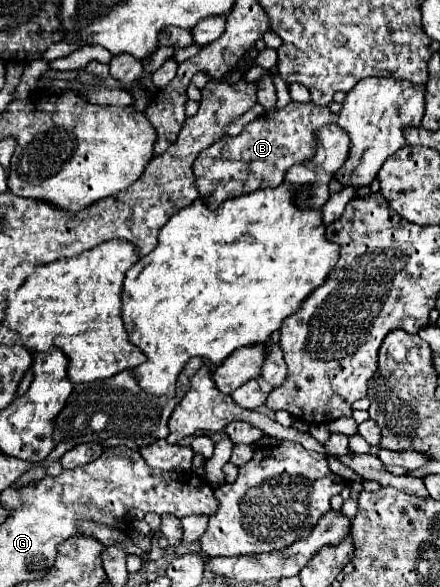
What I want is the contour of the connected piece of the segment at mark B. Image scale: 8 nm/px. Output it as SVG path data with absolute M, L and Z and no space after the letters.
M289 102L283 110L265 112L247 124L239 136L225 136L221 142L211 144L197 156L193 174L199 196L207 206L211 206L211 210L215 210L227 198L279 186L291 166L315 156L317 132L335 122L337 114L333 114L327 106L315 106L311 102Z

